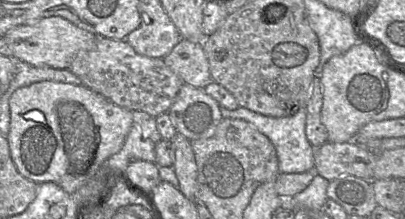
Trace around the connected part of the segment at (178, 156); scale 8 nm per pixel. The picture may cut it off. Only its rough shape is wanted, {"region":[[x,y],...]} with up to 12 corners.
{"region":[[179,132],[173,169],[179,191],[195,201],[198,169],[191,141]]}

